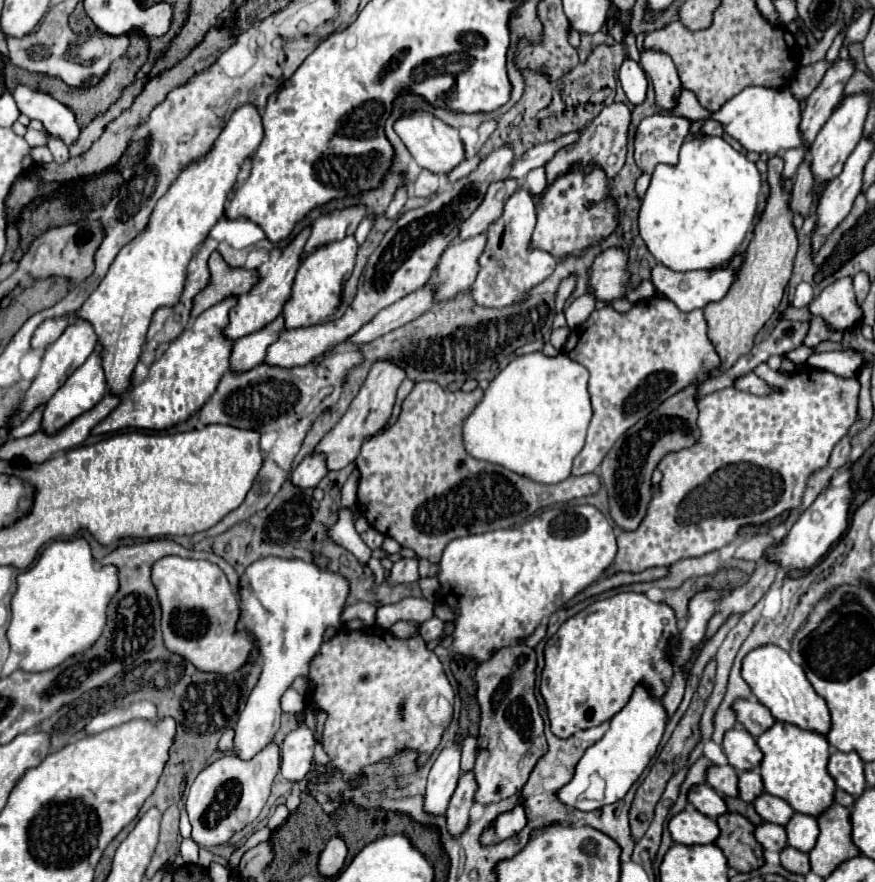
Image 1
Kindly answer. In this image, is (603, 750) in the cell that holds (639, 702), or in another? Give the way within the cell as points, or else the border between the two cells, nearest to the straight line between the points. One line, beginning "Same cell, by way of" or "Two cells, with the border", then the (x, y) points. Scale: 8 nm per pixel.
Same cell, by way of (628, 731)

